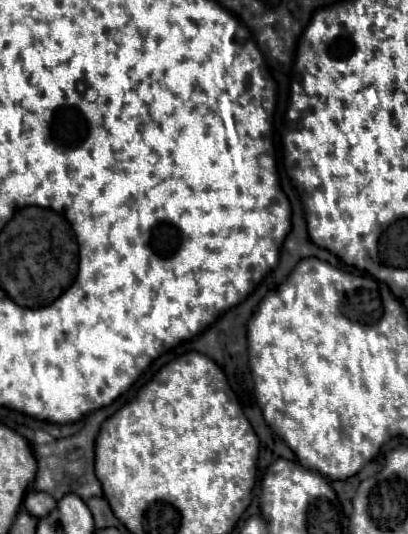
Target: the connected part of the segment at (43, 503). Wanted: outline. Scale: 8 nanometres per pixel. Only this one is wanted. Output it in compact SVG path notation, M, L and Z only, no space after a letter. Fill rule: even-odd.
M29 492L25 496L25 508L35 518L47 516L55 508L55 504L57 504L55 498L51 494L47 494L47 492Z

